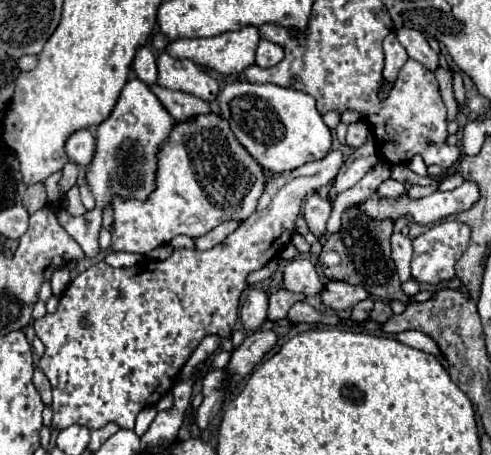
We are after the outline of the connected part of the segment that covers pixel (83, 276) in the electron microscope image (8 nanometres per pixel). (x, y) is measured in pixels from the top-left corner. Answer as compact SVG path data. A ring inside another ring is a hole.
M332 150L322 160L308 162L288 174L276 174L266 184L256 212L222 244L208 252L174 250L174 254L166 260L144 258L132 268L112 268L98 262L80 272L60 296L58 310L34 320L36 336L46 346L44 356L38 360L38 368L52 384L52 428L64 430L72 424L80 424L96 430L114 422L120 428L132 430L138 412L148 406L156 406L156 402L172 390L178 380L178 372L206 334L218 334L222 338L230 336L238 318L240 294L248 286L246 276L280 256L292 240L296 218L300 214L300 202L306 194L318 192L322 186L330 184L340 166L342 154Z

